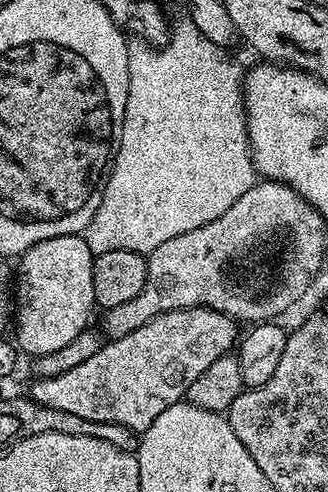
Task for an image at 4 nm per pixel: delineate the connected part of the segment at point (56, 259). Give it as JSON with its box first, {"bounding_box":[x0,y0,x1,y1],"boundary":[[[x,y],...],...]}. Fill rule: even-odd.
{"bounding_box":[16,234,96,356],"boundary":[[[82,234],[40,240],[40,244],[32,244],[20,255],[22,275],[16,278],[16,345],[23,355],[37,356],[68,348],[69,342],[91,325],[90,313],[96,310],[92,288],[95,257]]]}

